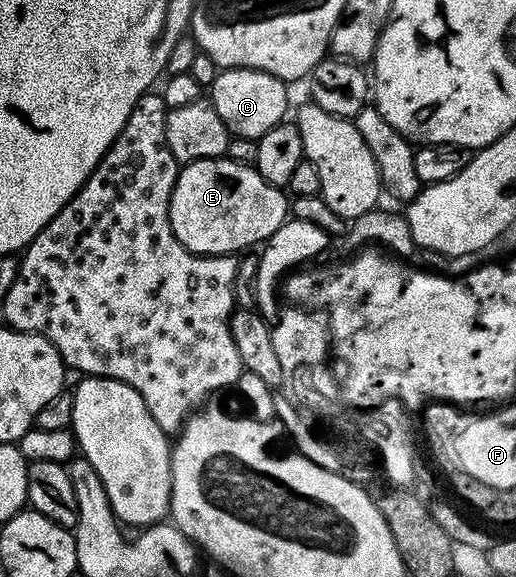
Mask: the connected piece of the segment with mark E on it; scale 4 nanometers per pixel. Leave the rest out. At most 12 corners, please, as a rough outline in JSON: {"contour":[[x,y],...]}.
{"contour":[[227,156],[181,165],[170,228],[191,254],[267,242],[290,198]]}

